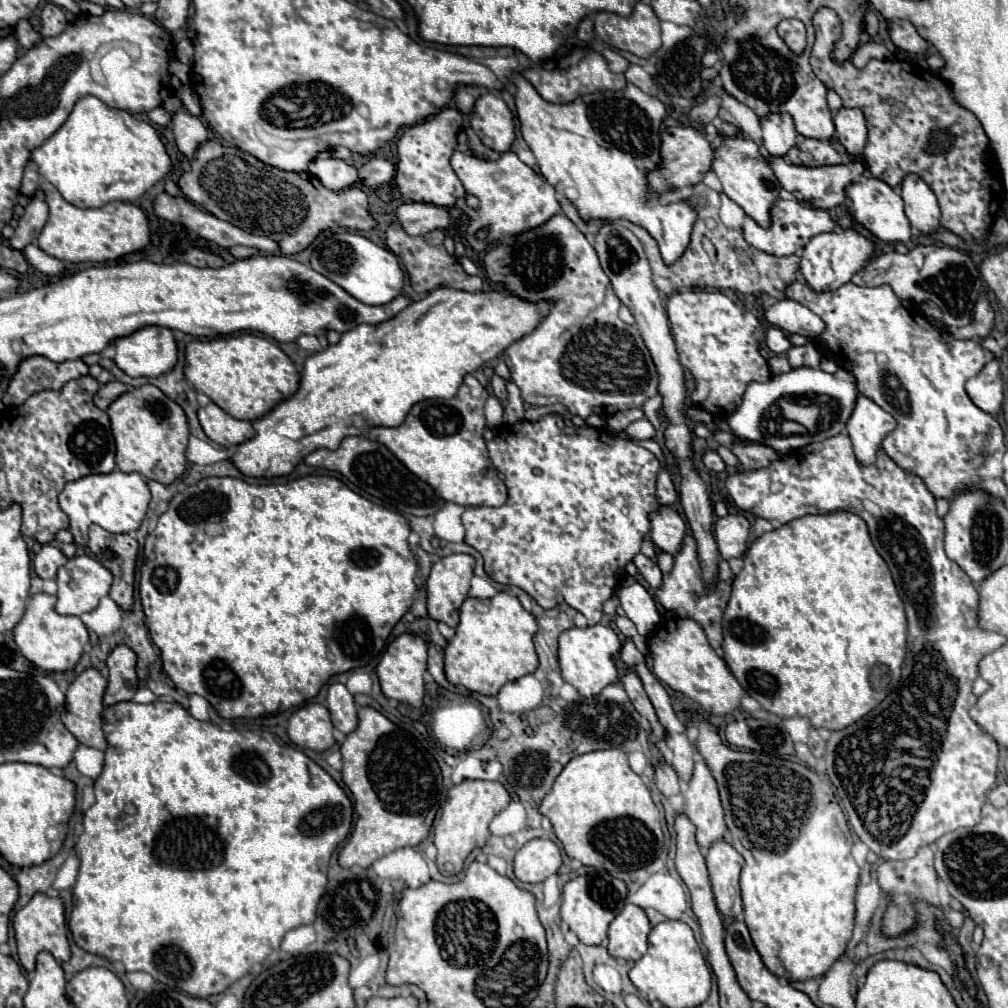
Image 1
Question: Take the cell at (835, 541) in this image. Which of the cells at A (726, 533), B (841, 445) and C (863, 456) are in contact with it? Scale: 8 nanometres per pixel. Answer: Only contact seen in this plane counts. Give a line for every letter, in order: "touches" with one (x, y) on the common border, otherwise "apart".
A: touches (747, 548)
B: touches (896, 589)
C: apart

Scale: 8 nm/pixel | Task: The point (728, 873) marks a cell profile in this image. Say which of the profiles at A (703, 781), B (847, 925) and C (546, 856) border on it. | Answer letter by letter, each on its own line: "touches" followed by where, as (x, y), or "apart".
A: touches (714, 842)
B: touches (740, 891)
C: apart

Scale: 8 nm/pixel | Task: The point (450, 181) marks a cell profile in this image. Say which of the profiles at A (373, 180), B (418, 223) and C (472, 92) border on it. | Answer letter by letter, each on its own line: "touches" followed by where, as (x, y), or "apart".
A: touches (395, 171)
B: touches (431, 203)
C: touches (459, 110)

